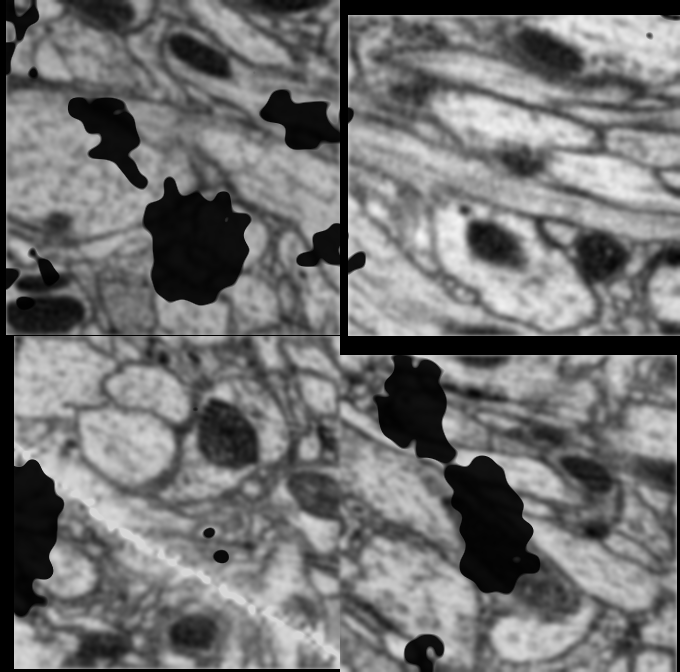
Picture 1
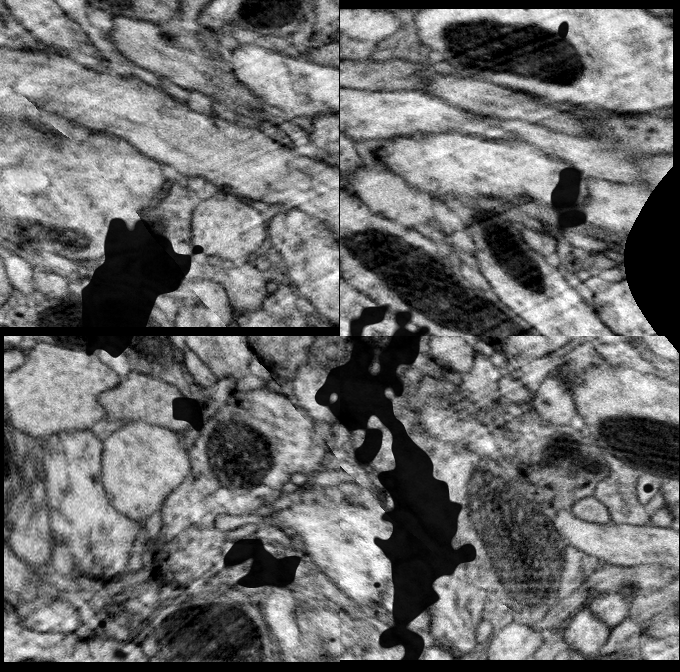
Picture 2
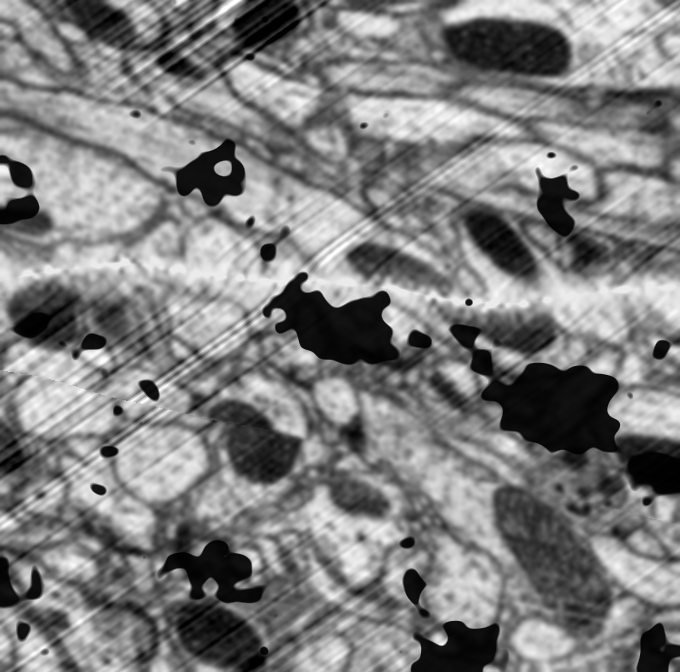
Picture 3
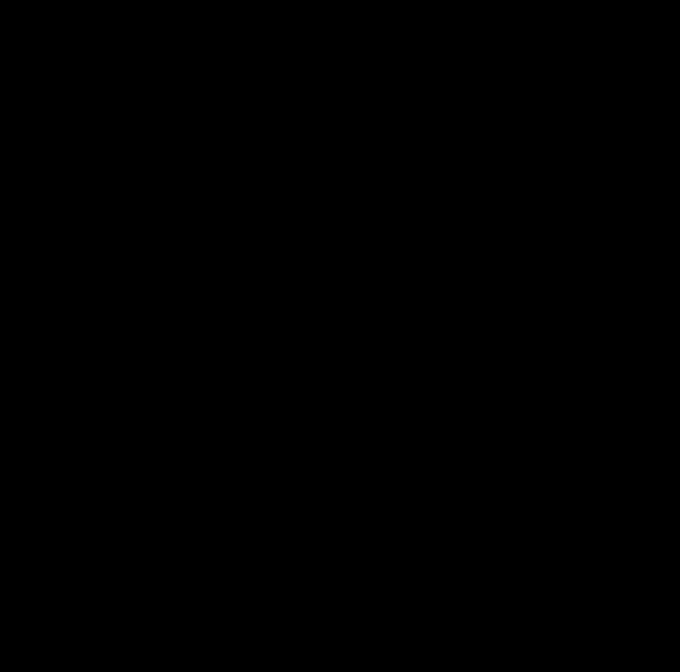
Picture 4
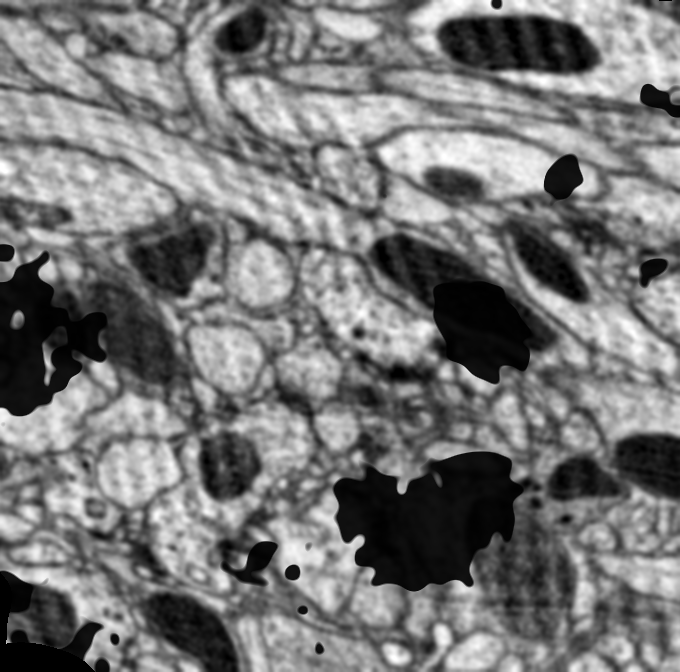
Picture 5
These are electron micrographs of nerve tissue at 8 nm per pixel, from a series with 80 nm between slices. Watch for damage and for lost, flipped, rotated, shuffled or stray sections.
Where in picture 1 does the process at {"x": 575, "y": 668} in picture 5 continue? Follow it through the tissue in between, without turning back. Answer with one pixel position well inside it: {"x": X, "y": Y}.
{"x": 656, "y": 670}

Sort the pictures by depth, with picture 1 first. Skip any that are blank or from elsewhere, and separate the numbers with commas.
1, 3, 2, 5

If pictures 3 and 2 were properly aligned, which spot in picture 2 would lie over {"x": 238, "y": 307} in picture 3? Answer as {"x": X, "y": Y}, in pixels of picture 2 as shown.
{"x": 218, "y": 282}

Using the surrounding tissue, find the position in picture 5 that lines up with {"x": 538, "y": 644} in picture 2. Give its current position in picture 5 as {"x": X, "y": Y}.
{"x": 511, "y": 648}

